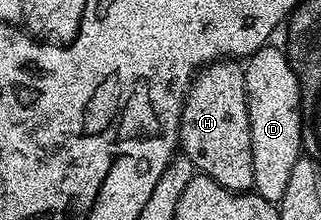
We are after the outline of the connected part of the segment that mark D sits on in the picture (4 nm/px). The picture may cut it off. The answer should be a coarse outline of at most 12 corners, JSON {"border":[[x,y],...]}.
{"border":[[284,48],[244,62],[253,189],[280,203],[301,149],[301,85]]}

